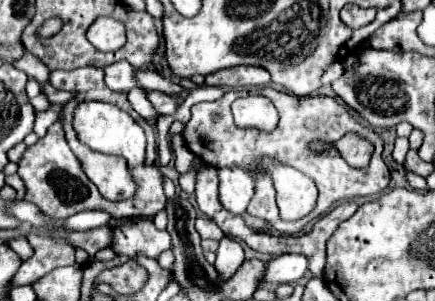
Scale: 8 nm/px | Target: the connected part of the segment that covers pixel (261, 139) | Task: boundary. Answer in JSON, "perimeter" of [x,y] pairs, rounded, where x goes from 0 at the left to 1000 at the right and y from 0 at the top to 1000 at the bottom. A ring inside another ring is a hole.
{"perimeter":[[[579,289],[570,302],[552,302],[552,322],[556,316],[607,316],[630,342],[630,355],[639,362],[644,375],[644,409],[630,435],[611,442],[611,435],[598,435],[598,429],[556,429],[538,409],[533,395],[531,349],[547,326],[545,309],[538,299],[522,302],[510,329],[492,336],[492,342],[451,342],[441,355],[441,395],[423,415],[423,435],[418,435],[418,455],[432,482],[432,495],[446,508],[446,495],[469,495],[469,485],[478,495],[469,502],[455,502],[455,522],[483,548],[483,555],[520,555],[520,548],[570,548],[579,542],[584,528],[602,528],[602,522],[621,522],[621,528],[634,528],[634,535],[648,535],[657,548],[671,548],[676,561],[694,568],[699,581],[717,588],[726,621],[731,621],[731,668],[726,668],[726,688],[713,714],[703,714],[699,728],[690,734],[671,734],[671,741],[657,741],[644,728],[639,714],[639,681],[634,681],[634,635],[625,621],[625,601],[616,588],[598,588],[598,608],[593,608],[593,635],[589,635],[589,654],[579,654],[566,708],[584,714],[584,721],[598,721],[607,734],[616,734],[630,761],[639,761],[644,774],[657,774],[657,781],[680,781],[690,767],[699,767],[699,754],[722,734],[726,721],[736,721],[740,708],[754,701],[759,681],[768,681],[772,668],[782,661],[814,661],[814,654],[837,654],[837,648],[864,648],[874,641],[878,628],[887,628],[892,601],[897,601],[897,568],[878,528],[878,502],[883,502],[883,468],[878,455],[855,429],[855,422],[841,422],[832,409],[823,409],[805,375],[800,362],[768,322],[759,316],[708,316],[708,322],[680,322],[680,316],[662,316],[653,302],[634,302],[625,289]],[[492,375],[501,375],[506,389],[492,395]],[[795,442],[823,442],[841,462],[851,462],[860,475],[860,515],[851,528],[851,548],[841,561],[814,561],[805,555],[777,508],[772,495],[772,468],[795,449]],[[722,468],[740,468],[749,475],[754,488],[740,495],[740,502],[726,502],[717,495],[717,475]]]}

